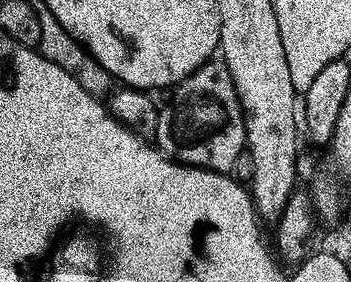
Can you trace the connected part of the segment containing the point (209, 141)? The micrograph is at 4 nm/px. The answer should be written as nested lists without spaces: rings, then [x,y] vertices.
[[[210,60],[201,65],[191,76],[187,76],[172,87],[169,103],[160,107],[158,130],[155,145],[161,153],[184,166],[202,166],[205,170],[214,170],[217,174],[229,174],[235,170],[235,160],[239,152],[246,149],[244,112],[240,98],[232,82],[228,68],[221,60]]]

